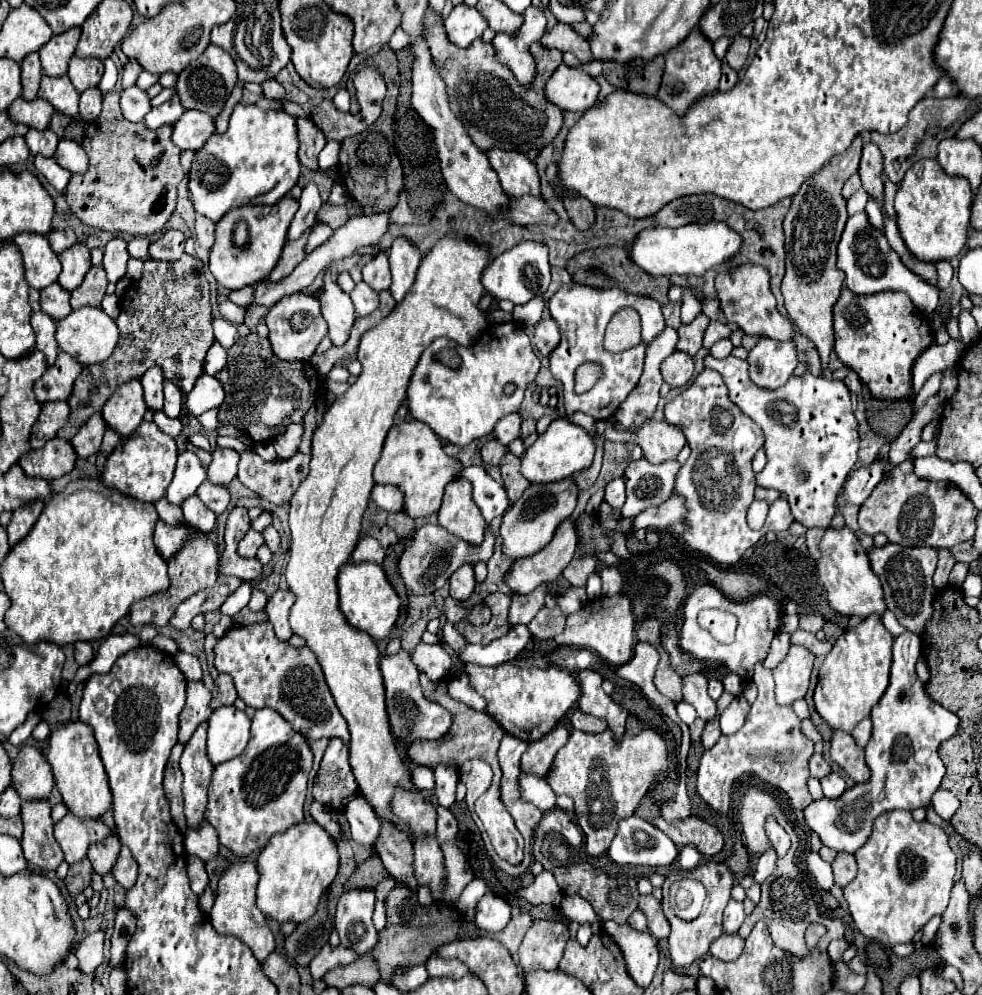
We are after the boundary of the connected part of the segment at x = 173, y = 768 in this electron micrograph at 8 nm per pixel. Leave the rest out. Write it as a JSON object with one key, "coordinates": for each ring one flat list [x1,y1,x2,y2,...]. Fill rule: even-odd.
{"coordinates":[[176,743,172,749,172,755,168,759,166,765,166,773,164,773,164,791,166,797,170,801,170,809,172,809,172,819,178,825,180,831,186,829,186,817,184,817,184,799,182,799,182,773,178,767,178,759,182,755,184,745]]}

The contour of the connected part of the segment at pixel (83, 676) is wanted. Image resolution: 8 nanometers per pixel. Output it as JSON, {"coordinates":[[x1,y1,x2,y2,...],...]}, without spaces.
{"coordinates":[[126,633,126,635,110,635,100,645,100,649,96,653,96,659,92,663,80,667,74,678,80,683,80,681,86,681,92,673,108,673,110,667,114,665,114,661,120,655,124,655,126,651,130,651,130,649,134,649,138,645,140,645,140,639,136,635,130,635,130,633]]}

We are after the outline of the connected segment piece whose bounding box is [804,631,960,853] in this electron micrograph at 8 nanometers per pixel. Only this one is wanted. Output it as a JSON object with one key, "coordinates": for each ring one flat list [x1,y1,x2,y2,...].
{"coordinates":[[904,631,894,639,890,685,870,713,872,737,866,745,866,763,872,771,870,781,846,789,838,799,824,797,820,801,812,801,804,809,808,827,818,833,826,847,834,851,856,853,868,839,874,817,894,809,912,811,916,807,926,807,934,791,940,787,944,765,938,757,938,747,942,741,956,735,960,719,938,705,926,693,926,683,918,679,918,645,920,639,910,631]]}

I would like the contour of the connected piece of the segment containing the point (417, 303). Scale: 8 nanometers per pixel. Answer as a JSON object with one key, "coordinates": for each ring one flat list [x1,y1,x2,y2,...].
{"coordinates":[[446,235,436,243,436,247,422,259,416,281,412,289,406,293,406,297,392,309,392,313,382,319,376,327,368,329,358,345,358,361,362,363,362,373,350,389,338,397,330,409,324,413,324,421,316,427,312,437,312,461,310,461,310,473,294,493,290,501,290,531,292,531,292,547,290,547,290,561,286,567,286,579,290,589,296,593,296,605,290,611,290,625,294,629,294,635,300,635,306,639,308,647,316,653,328,687,332,689,334,701,340,709,340,713,346,717,348,729,350,729,350,767,354,771,354,777,358,781,360,793,366,797,366,801,372,805,376,815,390,825,394,825,398,831,408,831,408,823,400,821,392,813,392,797,394,791,406,789,416,791,412,783,412,771,408,765,408,759,398,751,396,739,390,731,390,721,386,713,386,691,384,691,384,679,380,673,380,652,374,639,368,633,362,633,348,625,344,619,340,607,338,607,338,569,350,559,358,535,360,535,360,519,362,513,368,507,370,501,370,489,374,487,372,469,376,461,380,459,382,445,386,439,388,429,394,423,394,415,402,401,406,399,408,389,408,375,416,367,416,361,420,359,420,353,438,337,454,339,460,345,472,345,480,331,486,327,486,317,478,309,478,301,484,293,484,287,480,283,482,271,488,265,488,249,482,245,476,245,468,239,456,239,452,235]]}

